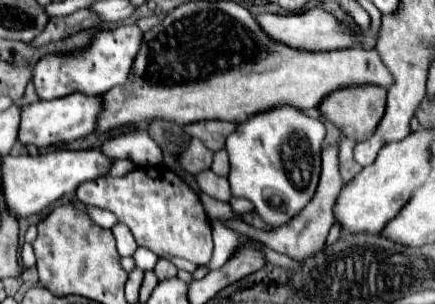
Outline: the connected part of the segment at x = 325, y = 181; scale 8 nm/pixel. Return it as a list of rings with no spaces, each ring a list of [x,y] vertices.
[[[326,147],[322,151],[322,173],[320,173],[318,189],[316,189],[312,201],[290,223],[286,223],[286,225],[278,227],[278,229],[270,229],[270,231],[254,229],[242,219],[232,219],[223,223],[239,234],[258,237],[264,245],[268,245],[270,249],[274,249],[278,253],[284,253],[284,255],[288,255],[288,257],[292,257],[296,261],[306,261],[306,259],[314,257],[316,253],[320,253],[324,249],[326,235],[328,235],[328,231],[330,231],[330,227],[334,223],[334,215],[332,215],[334,197],[338,197],[342,185],[344,185],[344,181],[342,181],[340,171],[338,171],[338,147]]]

